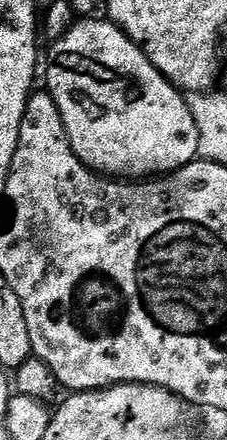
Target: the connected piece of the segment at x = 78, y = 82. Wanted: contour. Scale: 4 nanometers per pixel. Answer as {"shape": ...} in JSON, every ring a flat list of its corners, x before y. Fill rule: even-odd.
{"shape":[[79,19,65,34,53,41,45,87,60,110,72,150,89,168,110,178,141,182,177,172,199,159,198,127,193,107,151,62,142,49,109,19]]}

